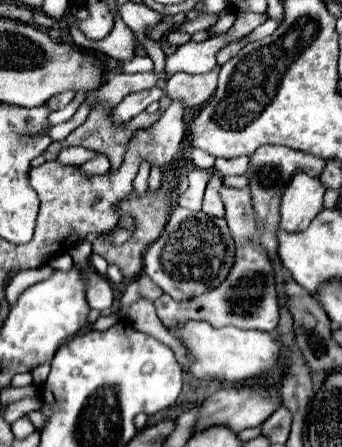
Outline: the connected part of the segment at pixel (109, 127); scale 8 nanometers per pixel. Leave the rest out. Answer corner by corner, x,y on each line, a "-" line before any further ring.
101,104
93,106
93,108
91,108
91,112
89,112
89,116
87,116
87,120
85,120
79,128
75,128
75,130
73,130
73,132
71,132
65,140
61,140
61,142
51,142
51,144
47,146
47,150
45,150
43,154
39,154
39,156
31,162
31,166
41,166
41,164
45,164
45,162
57,160
57,156
59,156
59,152
61,152
61,148
67,148
67,146
83,146
83,148
91,148
91,150
97,150
97,152
105,154
105,156
109,158
109,162
111,162
111,170
119,168
119,164
123,162
125,148
127,148
129,138
133,136
133,132
135,132
135,130
139,130
139,128
149,128
149,126
159,120
161,112
158,110
154,114
148,114
144,111
131,119
131,121
125,123
125,126
115,126
115,124
113,124
113,120
111,120
109,110
111,110
109,106
101,106

